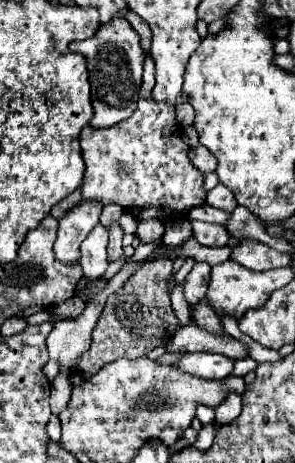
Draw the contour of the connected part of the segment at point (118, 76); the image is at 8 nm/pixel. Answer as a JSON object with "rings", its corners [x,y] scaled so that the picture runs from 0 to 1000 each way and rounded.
{"rings":[[[410,39],[376,43],[369,52],[349,52],[322,69],[322,78],[281,91],[247,91],[234,104],[275,112],[295,125],[315,220],[315,255],[302,259],[302,268],[315,276],[376,276],[410,259],[437,255],[464,233],[492,130],[492,112],[471,95],[471,73],[444,60],[444,52]]]}

